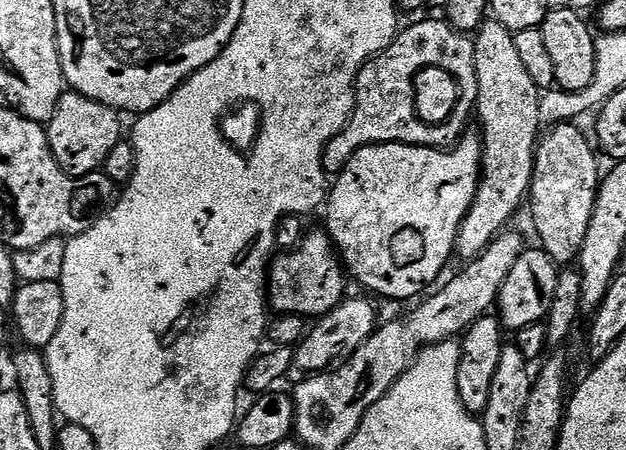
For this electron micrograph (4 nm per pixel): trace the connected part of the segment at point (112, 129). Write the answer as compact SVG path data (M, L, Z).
M74 90L64 91L63 97L57 102L57 110L53 110L53 118L45 125L47 141L60 170L72 178L87 178L91 173L100 171L113 146L117 146L124 135L119 119L121 116L116 109L107 108Z

